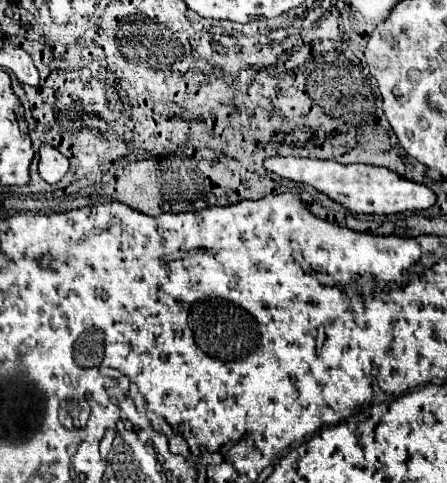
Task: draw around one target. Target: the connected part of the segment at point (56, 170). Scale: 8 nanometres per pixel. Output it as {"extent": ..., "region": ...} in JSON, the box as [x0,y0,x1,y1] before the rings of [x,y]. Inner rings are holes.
{"extent":[38,145,70,185],"region":[[[42,145],[40,147],[40,159],[38,159],[38,171],[40,171],[40,177],[50,183],[50,185],[56,185],[70,169],[70,163],[68,159],[56,151],[54,147],[50,145]]]}

